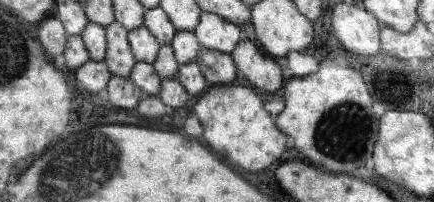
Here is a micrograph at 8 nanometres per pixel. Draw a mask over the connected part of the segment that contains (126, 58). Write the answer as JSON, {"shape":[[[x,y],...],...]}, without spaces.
{"shape":[[[113,22],[106,27],[107,51],[104,62],[113,76],[129,77],[137,64],[137,57],[132,52],[128,39],[128,29],[120,22]]]}

